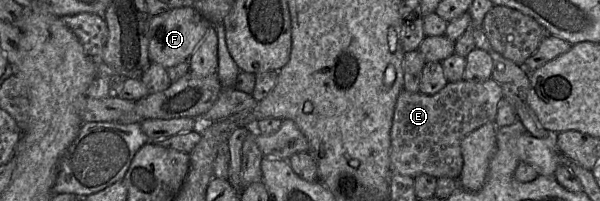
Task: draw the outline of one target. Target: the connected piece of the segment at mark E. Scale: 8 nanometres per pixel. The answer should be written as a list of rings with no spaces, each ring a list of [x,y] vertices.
[[[493,78],[484,81],[463,79],[457,82],[448,82],[442,90],[434,95],[410,92],[403,89],[397,98],[390,131],[390,163],[392,171],[411,177],[429,174],[436,178],[458,179],[463,168],[461,151],[463,139],[479,127],[495,122],[498,103],[503,96],[501,86]]]

